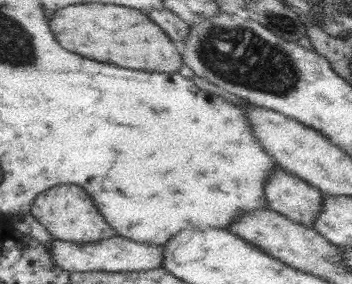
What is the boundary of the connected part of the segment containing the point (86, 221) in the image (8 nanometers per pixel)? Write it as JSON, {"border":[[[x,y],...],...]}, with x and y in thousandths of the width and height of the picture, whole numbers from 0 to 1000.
{"border":[[[213,648],[165,651],[108,683],[91,725],[91,754],[125,799],[142,806],[153,838],[179,849],[250,859],[250,852],[284,852],[295,838],[335,835],[335,813],[284,750],[261,687]]]}

